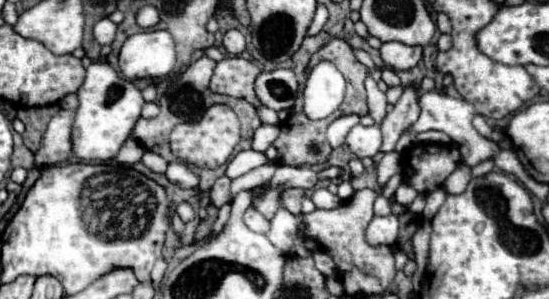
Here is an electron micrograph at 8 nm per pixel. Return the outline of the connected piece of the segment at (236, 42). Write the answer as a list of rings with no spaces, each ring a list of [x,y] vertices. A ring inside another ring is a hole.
[[[230,29],[224,33],[224,49],[230,55],[242,55],[246,49],[246,39],[238,29]]]

